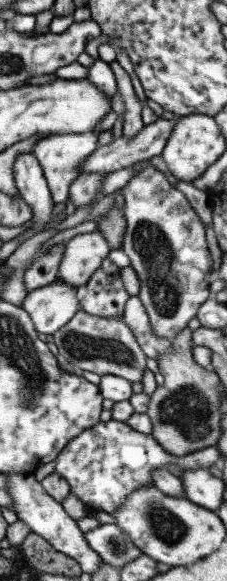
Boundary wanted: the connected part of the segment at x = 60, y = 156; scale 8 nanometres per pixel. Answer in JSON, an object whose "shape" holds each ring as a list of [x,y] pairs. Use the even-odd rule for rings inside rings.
{"shape":[[[98,132],[51,134],[44,136],[35,143],[32,153],[39,161],[47,181],[53,203],[68,201],[71,183],[82,173],[82,164],[98,149]]]}

